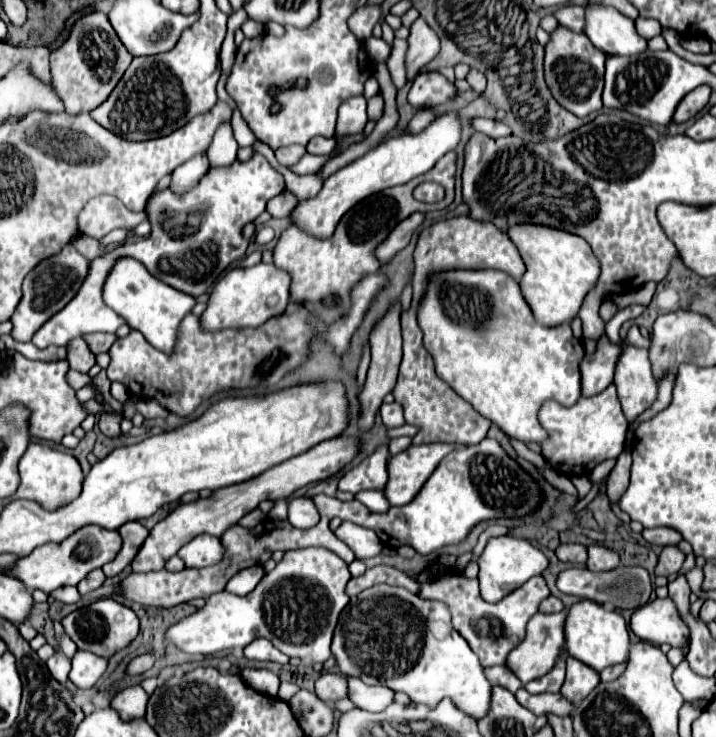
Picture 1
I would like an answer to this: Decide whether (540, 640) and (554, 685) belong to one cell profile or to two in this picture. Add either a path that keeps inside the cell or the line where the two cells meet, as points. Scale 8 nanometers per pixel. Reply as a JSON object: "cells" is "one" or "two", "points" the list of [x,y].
{"cells":"two","points":[[524,685],[551,672],[555,668],[555,664],[562,657],[565,657]]}

